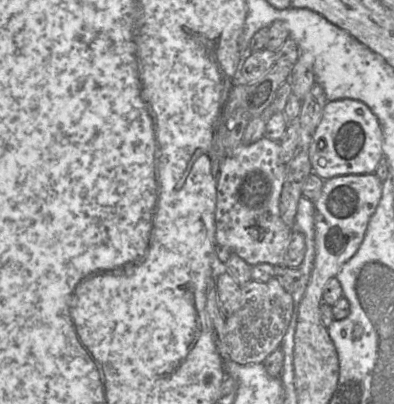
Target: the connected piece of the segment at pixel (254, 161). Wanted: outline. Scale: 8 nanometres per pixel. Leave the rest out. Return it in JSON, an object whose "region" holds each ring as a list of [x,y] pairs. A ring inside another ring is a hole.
{"region":[[[266,137],[251,145],[238,145],[223,159],[217,183],[215,210],[215,257],[221,263],[226,263],[232,254],[237,254],[251,266],[260,263],[272,266],[282,264],[292,232],[292,228],[283,222],[279,208],[287,165],[281,159],[279,141]]]}

